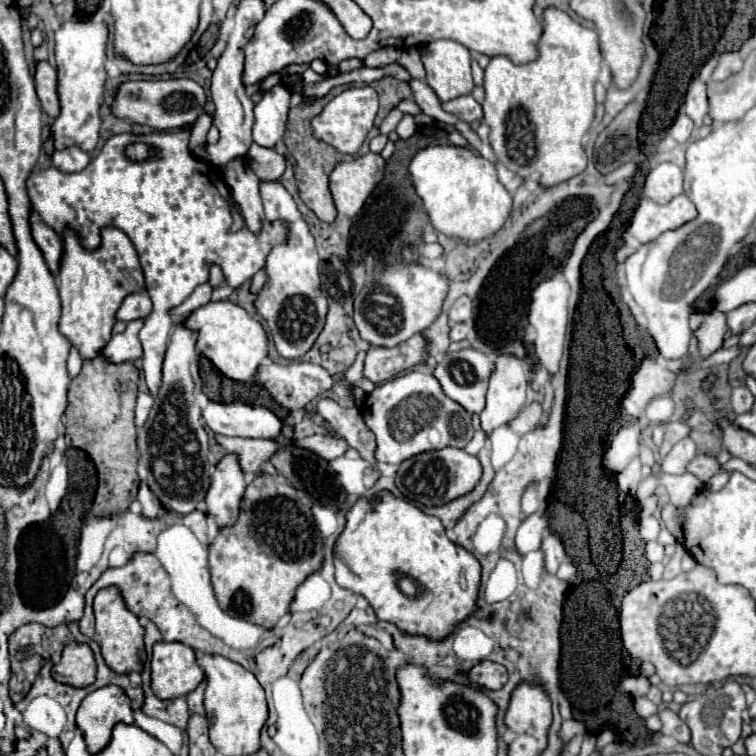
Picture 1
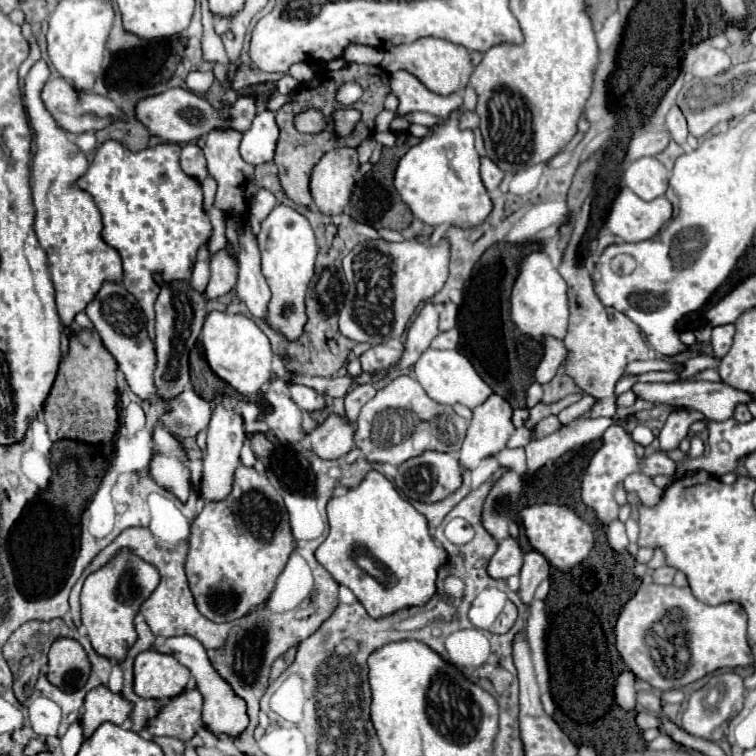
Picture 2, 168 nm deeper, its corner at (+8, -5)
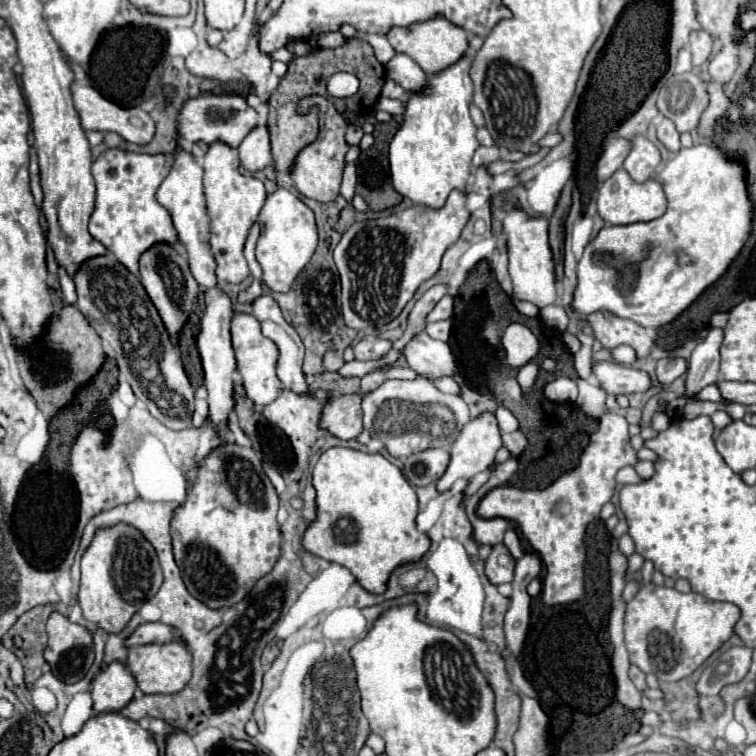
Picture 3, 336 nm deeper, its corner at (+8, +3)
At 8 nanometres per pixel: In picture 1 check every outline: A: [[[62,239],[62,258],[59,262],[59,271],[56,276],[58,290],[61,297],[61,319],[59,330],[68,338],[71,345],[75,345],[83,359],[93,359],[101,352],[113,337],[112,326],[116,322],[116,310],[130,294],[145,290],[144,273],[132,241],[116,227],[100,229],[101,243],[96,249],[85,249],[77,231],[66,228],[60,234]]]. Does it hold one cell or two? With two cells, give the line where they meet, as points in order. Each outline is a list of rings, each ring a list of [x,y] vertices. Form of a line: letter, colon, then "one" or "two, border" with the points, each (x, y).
A: one

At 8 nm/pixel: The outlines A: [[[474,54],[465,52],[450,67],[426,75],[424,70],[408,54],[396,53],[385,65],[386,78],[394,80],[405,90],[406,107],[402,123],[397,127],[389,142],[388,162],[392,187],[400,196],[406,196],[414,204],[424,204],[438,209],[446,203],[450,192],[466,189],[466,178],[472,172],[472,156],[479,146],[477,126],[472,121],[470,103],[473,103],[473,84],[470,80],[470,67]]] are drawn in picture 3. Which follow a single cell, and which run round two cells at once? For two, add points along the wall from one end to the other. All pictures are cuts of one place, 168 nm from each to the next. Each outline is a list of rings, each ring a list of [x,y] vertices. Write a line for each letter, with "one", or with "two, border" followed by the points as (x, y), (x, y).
A: two, border (427, 75), (419, 89), (405, 91)

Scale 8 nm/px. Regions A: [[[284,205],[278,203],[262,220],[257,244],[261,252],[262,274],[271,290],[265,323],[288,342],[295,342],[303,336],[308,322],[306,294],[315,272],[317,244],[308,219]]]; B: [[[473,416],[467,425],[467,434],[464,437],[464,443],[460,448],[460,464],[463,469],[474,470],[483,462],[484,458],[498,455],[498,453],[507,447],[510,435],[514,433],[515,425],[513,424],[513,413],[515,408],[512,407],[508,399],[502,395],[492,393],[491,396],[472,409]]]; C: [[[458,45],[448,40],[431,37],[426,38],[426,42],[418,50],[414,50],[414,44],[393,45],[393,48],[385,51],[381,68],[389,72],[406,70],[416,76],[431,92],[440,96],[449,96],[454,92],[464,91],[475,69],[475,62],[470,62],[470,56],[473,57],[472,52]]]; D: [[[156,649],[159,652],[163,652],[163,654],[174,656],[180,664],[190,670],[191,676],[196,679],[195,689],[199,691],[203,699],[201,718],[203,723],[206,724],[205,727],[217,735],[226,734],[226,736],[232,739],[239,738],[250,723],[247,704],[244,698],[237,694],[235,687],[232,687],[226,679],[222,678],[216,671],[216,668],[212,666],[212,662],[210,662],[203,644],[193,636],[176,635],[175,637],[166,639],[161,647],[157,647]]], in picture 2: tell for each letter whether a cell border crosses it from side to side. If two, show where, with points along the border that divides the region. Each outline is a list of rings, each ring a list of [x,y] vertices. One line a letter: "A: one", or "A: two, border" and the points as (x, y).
A: one
B: one
C: one
D: one

